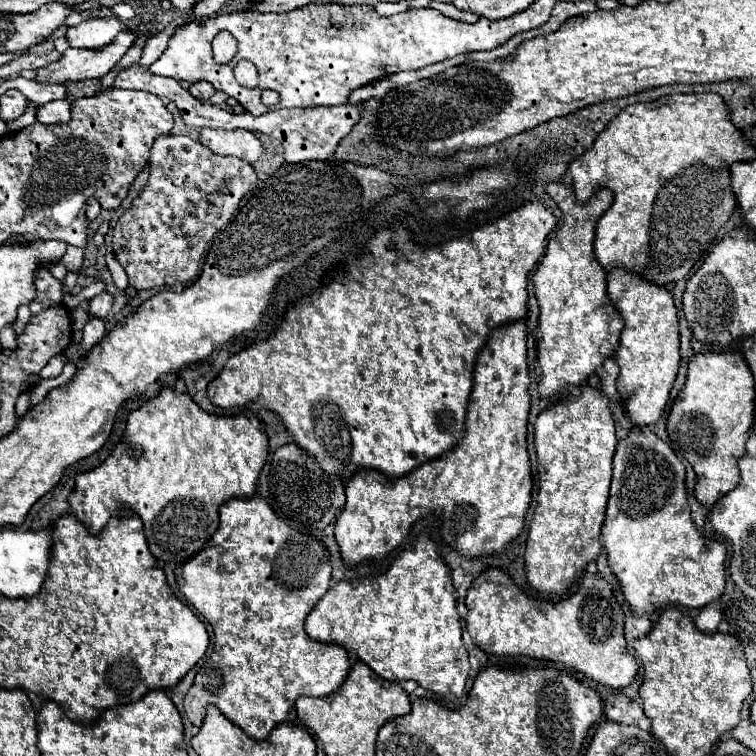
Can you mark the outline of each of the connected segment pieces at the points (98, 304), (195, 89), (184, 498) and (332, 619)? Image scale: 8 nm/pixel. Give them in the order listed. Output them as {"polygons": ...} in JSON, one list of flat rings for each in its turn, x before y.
{"polygons":[[[101,292,101,294,97,294,97,296,91,300,89,312,91,312,91,316,101,316,101,318,105,318,105,316,109,316,111,306,113,306,113,294,111,294,111,292]],[[195,82,195,84,191,84,187,90,189,90,191,96,195,96,195,98,211,98,211,96,215,94,213,84,209,84,209,82]],[[163,388,159,392,157,398,149,400,145,406,133,410,127,418,127,428,125,428,125,434,121,438,121,442,115,446,115,450,111,452,111,456,97,468,85,472,85,474,77,474,75,478,75,492,69,496,69,506,71,506,71,512,75,514,75,518,79,518,89,534,99,534,103,530,103,526,109,522,109,518,113,514,117,514,121,508,129,508,133,510,141,520,143,520,143,526,145,526,145,536,147,536,147,542,149,542,149,550,151,554,161,560,161,562,173,562,173,564,183,564,187,562,195,552,199,552,201,548,205,548,207,540,213,536,213,532,217,530,217,520,219,520,219,506,231,498,249,498,255,494,255,488,257,488,257,478,259,478,259,472,267,460,267,452,269,452,269,444,267,444,267,434,261,430,261,422,257,420,255,414,251,412,245,412,245,414,237,414,237,416,213,416,213,414,207,414,205,410,201,410,187,394,177,394,173,388]],[[421,534,411,548,397,554,387,574,377,578,339,582,327,590,305,620,305,632,323,644,339,644,347,652,355,652,373,672,389,682,415,680,425,690,445,698,457,700,465,692,465,680,469,674,467,650,461,640,459,614,455,610,455,590,451,586,451,570,441,562,437,546,427,534]]]}

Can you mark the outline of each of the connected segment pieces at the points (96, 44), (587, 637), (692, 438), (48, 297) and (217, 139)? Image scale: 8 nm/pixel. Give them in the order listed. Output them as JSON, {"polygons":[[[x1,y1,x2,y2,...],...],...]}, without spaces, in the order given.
{"polygons":[[[93,18,71,26,67,30,67,42,71,48,85,48,85,50,101,50,117,38,119,32,131,32,127,24,119,18]],[[489,568,471,584,467,598,467,630,483,652,495,656,529,656,537,660,559,662,567,670,579,670,601,686,621,690,633,684,637,662,625,648,623,638,623,610,613,596,611,586,593,574,585,574,579,590,559,604,545,600,531,600,521,592,513,580]],[[703,352,691,358,689,370,687,370,687,382,679,396,675,398,675,404,669,412,667,420,667,432,671,438,671,448,677,454,683,454,685,460,693,466,697,484,695,484,695,498,699,504,711,508,721,496,725,496,729,490,735,488,739,480,739,468,737,462,741,456,745,456,745,442,749,440,753,432,755,422,755,392,753,392,753,374,743,360,741,352]],[[41,266,35,276,37,276,35,278,35,298,29,304,31,312,37,314,49,306,61,304,63,302,63,284,57,278,53,278,45,266]],[[201,130,201,144,223,156,237,156,249,164,257,162,263,152,263,142,251,130]]]}

